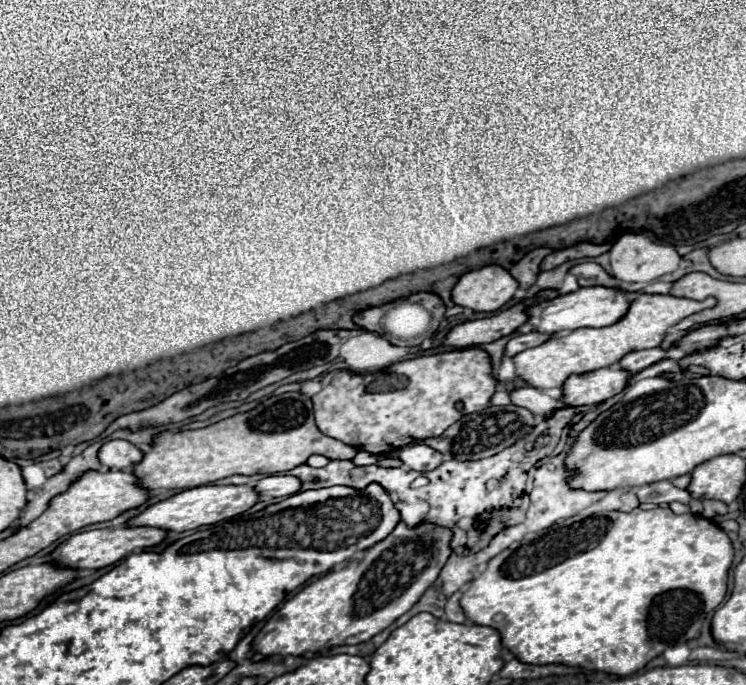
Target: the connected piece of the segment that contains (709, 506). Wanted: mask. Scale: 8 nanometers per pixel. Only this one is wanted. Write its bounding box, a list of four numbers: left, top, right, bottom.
[703,499,727,519]

